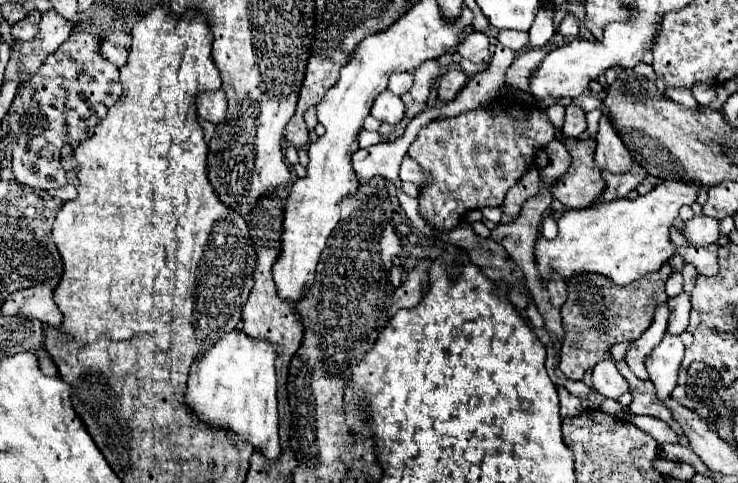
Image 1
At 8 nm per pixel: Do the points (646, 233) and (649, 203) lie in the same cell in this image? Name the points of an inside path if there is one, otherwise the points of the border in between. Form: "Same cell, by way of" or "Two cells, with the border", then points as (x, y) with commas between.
Same cell, by way of (645, 224)

